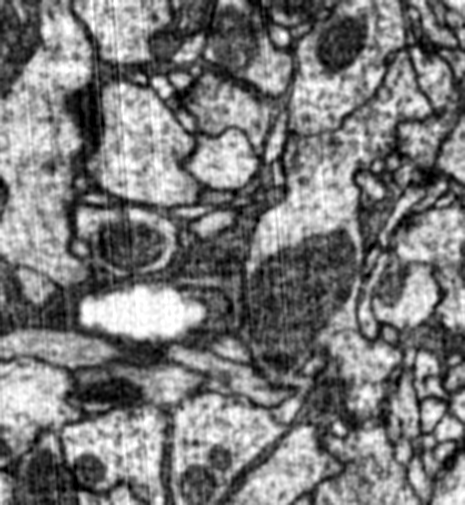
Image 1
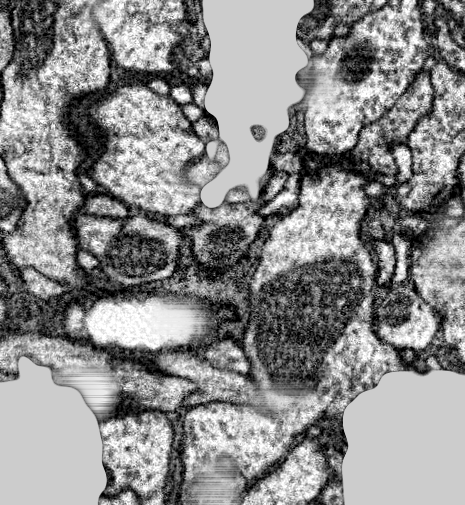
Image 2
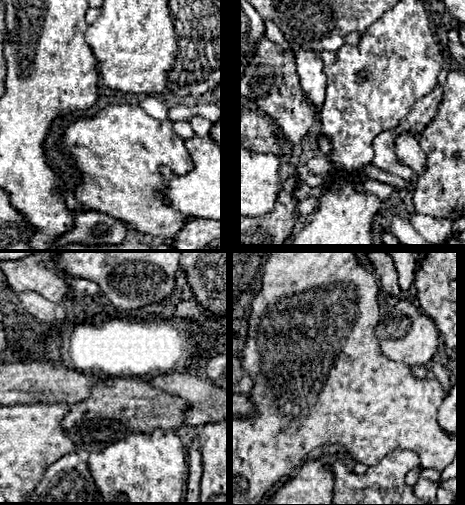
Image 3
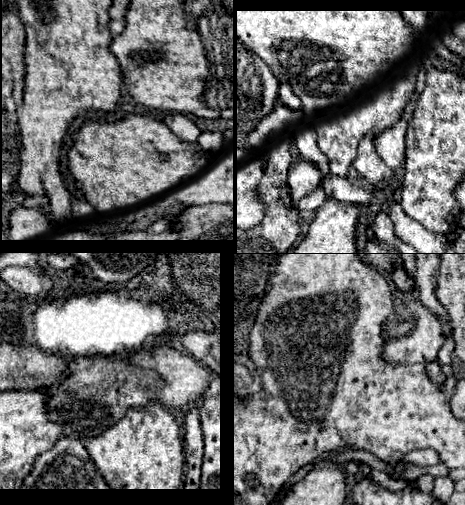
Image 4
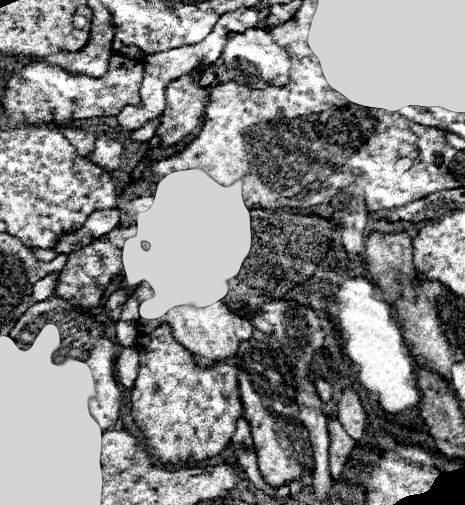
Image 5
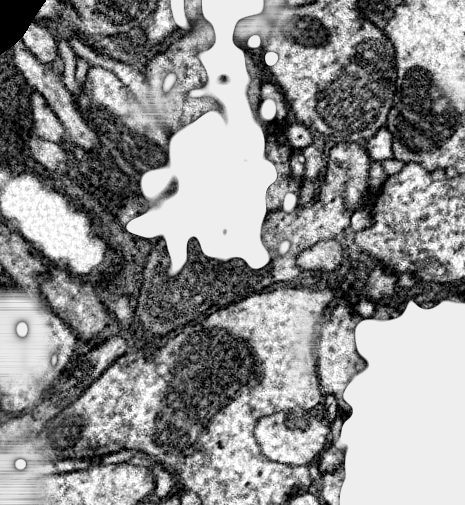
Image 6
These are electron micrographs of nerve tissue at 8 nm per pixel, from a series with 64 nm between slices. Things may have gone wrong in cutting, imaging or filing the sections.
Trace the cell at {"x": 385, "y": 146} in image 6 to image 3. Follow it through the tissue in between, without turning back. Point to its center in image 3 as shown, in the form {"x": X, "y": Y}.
{"x": 271, "y": 32}

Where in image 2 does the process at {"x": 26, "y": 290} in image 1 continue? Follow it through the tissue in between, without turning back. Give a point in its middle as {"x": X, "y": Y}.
{"x": 44, "y": 288}

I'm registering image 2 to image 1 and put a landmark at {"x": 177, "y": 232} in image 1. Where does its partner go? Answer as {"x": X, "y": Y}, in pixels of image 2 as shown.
{"x": 191, "y": 244}

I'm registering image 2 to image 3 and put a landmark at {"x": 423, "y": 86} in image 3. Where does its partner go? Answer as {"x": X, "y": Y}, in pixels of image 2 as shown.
{"x": 411, "y": 80}

